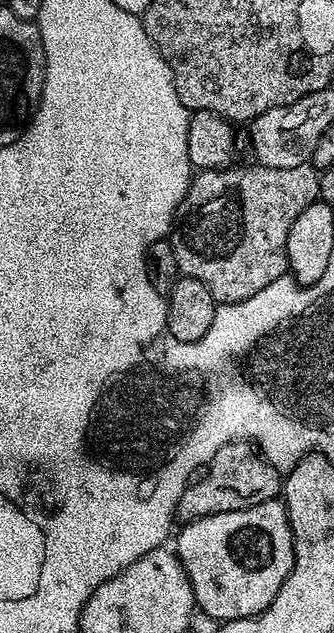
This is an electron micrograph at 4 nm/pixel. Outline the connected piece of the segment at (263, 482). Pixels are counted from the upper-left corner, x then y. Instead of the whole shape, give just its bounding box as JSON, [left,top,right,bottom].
[176,440,284,522]

